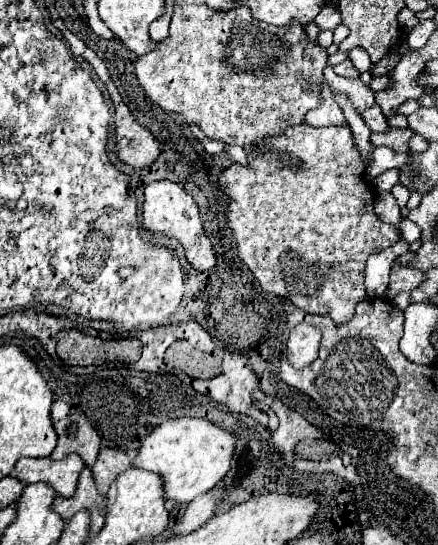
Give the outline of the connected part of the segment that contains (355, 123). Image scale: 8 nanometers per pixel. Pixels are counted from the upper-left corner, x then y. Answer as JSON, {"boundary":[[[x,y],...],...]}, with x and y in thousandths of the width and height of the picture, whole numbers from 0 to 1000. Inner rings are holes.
{"boundary":[[[765,176],[765,183],[774,187],[774,194],[779,194],[783,206],[788,206],[788,217],[797,220],[801,242],[806,242],[806,250],[811,250],[811,264],[815,264],[815,272],[820,272],[820,279],[824,279],[824,290],[829,290],[833,305],[838,305],[842,268],[847,268],[847,239],[842,239],[842,231],[829,224],[829,217],[806,202],[801,187],[797,187],[788,176]]]}

